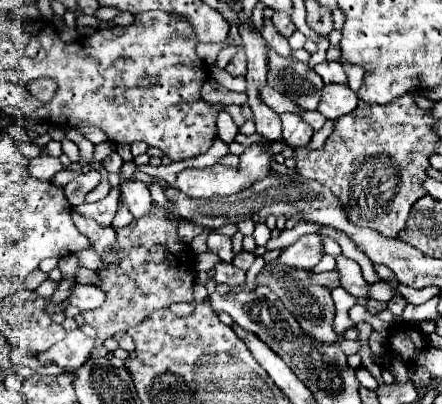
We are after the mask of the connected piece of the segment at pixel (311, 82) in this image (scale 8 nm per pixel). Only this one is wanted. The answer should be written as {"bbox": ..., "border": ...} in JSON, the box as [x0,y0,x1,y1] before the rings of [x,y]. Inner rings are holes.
{"bbox":[268,49,322,111],"border":[[[268,49],[270,57],[270,73],[268,73],[268,85],[282,95],[294,99],[296,105],[308,111],[316,111],[318,103],[322,99],[322,77],[308,69],[306,63],[300,63],[296,59],[286,59],[282,55],[276,55]]]}

